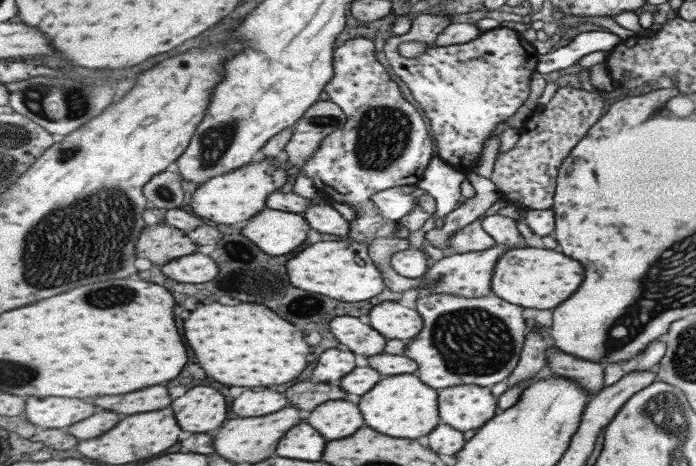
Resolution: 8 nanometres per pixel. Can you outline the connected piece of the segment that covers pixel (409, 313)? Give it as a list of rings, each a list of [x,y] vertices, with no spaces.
[[[383,301],[369,312],[370,325],[389,339],[413,340],[425,327],[423,315],[418,309],[407,308],[397,301]]]

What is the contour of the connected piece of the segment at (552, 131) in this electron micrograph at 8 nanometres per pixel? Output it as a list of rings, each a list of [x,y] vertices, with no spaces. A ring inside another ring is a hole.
[[[560,88],[543,108],[536,109],[519,128],[521,138],[517,146],[496,159],[490,179],[497,184],[502,197],[526,211],[553,209],[559,168],[606,114],[606,96],[596,89],[587,92],[580,88]]]

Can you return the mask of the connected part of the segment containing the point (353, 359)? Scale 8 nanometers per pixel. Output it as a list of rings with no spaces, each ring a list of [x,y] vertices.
[[[327,350],[321,356],[319,366],[315,368],[315,378],[321,382],[337,382],[345,378],[349,372],[353,372],[357,366],[360,366],[362,360],[354,352],[345,352],[345,350]]]

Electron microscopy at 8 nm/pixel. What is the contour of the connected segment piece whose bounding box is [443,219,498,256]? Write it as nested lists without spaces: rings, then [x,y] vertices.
[[[476,220],[473,224],[469,224],[467,228],[461,228],[455,232],[451,238],[451,246],[443,248],[445,256],[455,253],[466,253],[475,251],[486,251],[498,244],[494,236],[483,228],[482,220]]]

